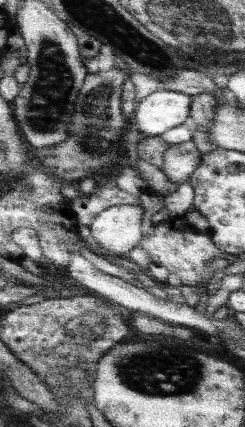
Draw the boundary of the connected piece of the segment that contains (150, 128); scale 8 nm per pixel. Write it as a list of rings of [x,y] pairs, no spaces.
[[[156,90],[148,94],[138,103],[132,123],[140,131],[141,138],[160,136],[170,128],[180,126],[188,116],[191,103],[191,97],[181,92],[172,92],[171,90]]]

